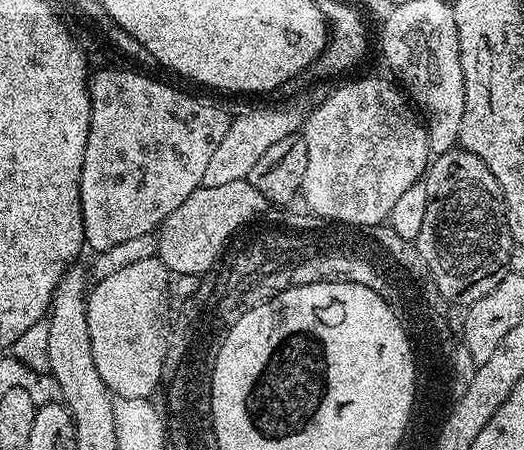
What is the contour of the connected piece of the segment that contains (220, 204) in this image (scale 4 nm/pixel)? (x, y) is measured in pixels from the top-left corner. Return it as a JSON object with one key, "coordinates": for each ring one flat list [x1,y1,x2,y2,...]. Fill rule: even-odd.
{"coordinates":[[247,179,234,183,221,183,219,187,206,187,193,191,190,199,178,207,165,220,158,230,156,251,160,262,167,267,169,274,181,273,206,274,212,264,221,260,222,254,229,248,235,233,247,221,252,221,270,203]]}

